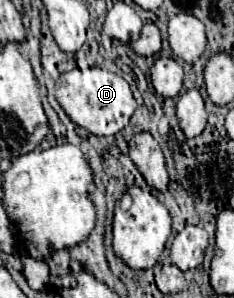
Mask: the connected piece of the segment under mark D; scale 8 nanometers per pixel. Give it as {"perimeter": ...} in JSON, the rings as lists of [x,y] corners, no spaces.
{"perimeter":[[[74,68],[70,72],[60,74],[56,82],[56,100],[74,124],[86,128],[96,136],[118,134],[129,125],[130,118],[136,110],[136,100],[128,82],[122,76],[112,74],[104,68],[88,68],[84,72],[80,68]]]}

